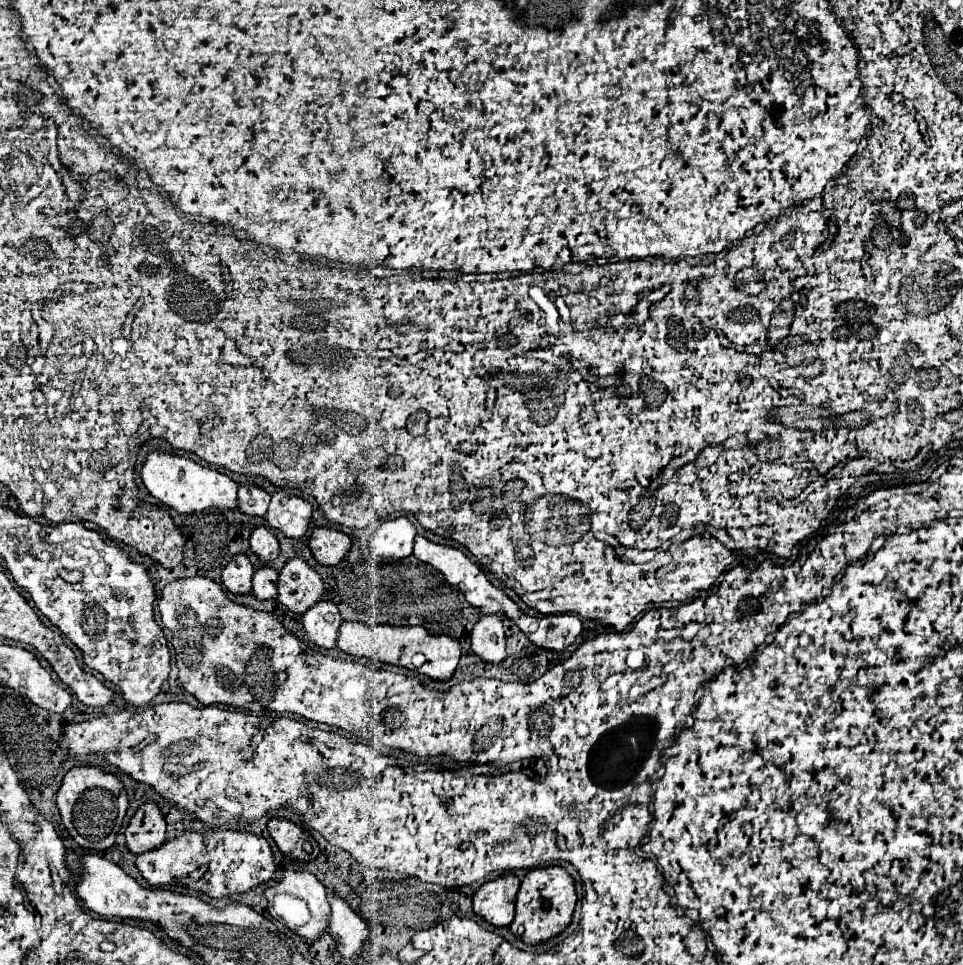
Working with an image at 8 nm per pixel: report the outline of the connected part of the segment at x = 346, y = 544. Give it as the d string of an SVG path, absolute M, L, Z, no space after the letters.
M313 527L309 537L309 547L313 557L321 565L337 565L349 551L351 539L349 535L329 529L329 527Z

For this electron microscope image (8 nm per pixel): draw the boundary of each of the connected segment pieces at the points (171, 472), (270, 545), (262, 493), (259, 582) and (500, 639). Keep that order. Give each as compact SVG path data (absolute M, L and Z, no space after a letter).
M157 449L149 451L141 467L141 479L153 497L179 513L195 513L209 507L233 509L237 505L237 483L229 475L203 467L183 455L171 455Z
M257 527L249 537L251 549L255 555L259 555L263 561L273 561L279 555L279 541L267 527Z
M245 483L239 485L239 509L245 515L261 515L265 517L267 507L269 507L269 493L255 485L255 483Z
M263 565L255 571L253 575L253 593L259 599L271 599L277 597L277 589L275 589L275 581L277 581L277 571L271 565Z
M481 615L471 629L471 649L491 663L499 663L507 657L505 653L505 631L499 615Z

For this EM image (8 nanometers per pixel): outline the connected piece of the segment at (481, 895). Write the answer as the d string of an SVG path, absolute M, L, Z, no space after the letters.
M513 873L483 883L473 895L473 911L495 927L509 925L515 915L515 895L519 891L519 883L519 877Z

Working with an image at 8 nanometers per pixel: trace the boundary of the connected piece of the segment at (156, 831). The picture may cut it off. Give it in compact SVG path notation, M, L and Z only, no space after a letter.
M147 801L143 803L135 815L131 817L125 829L125 841L131 853L139 855L143 851L159 847L167 839L165 833L165 817L157 803Z

